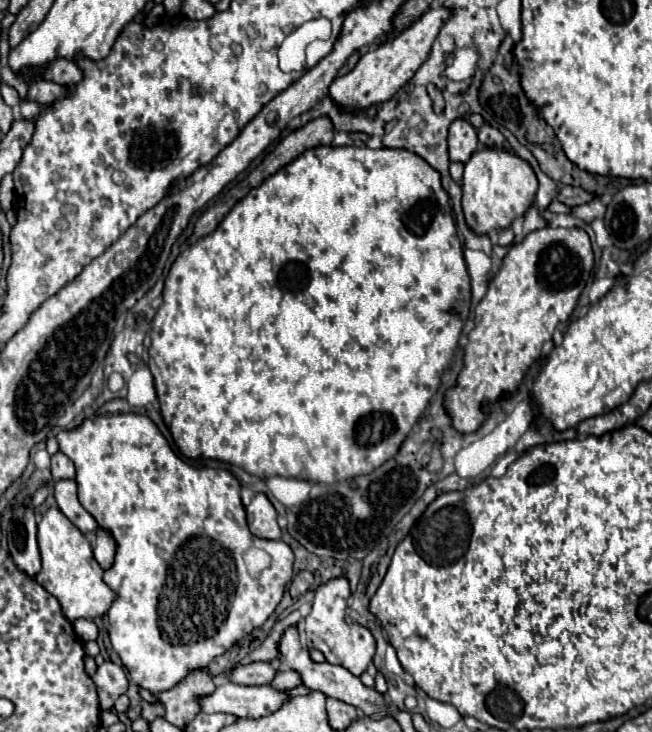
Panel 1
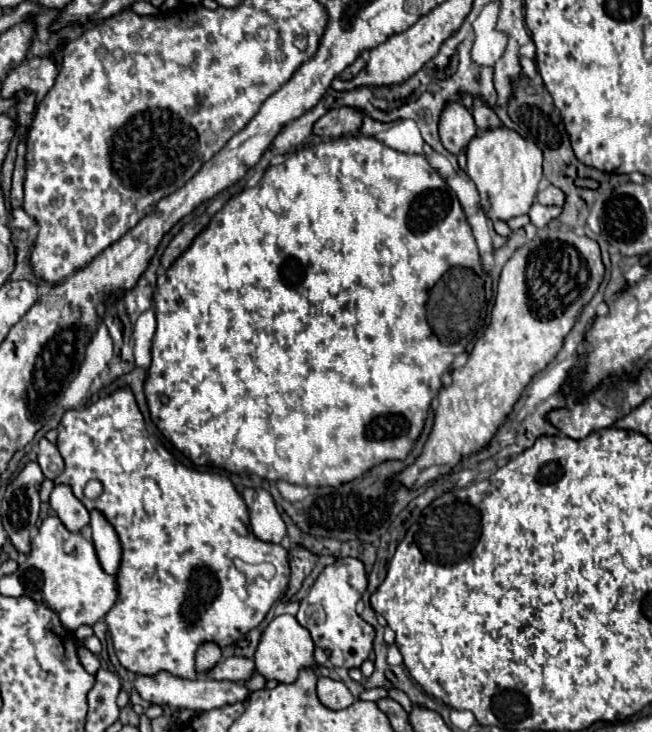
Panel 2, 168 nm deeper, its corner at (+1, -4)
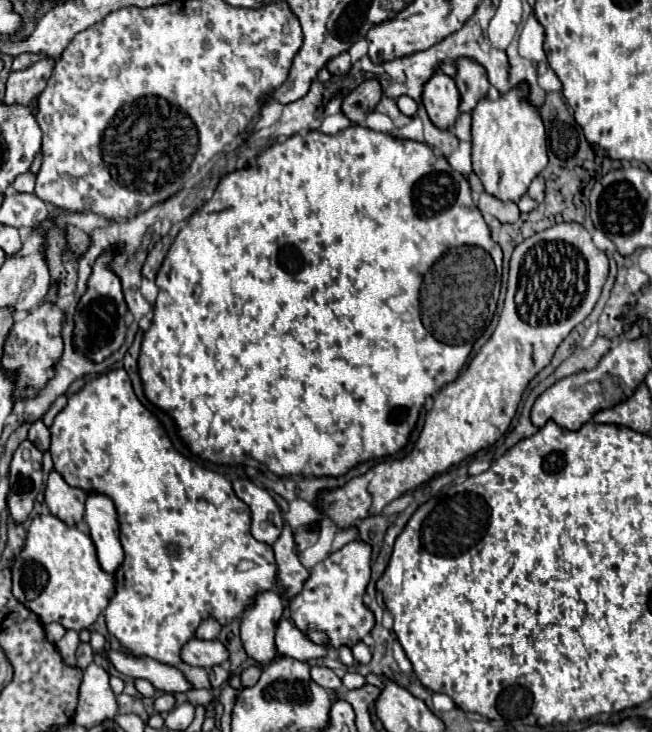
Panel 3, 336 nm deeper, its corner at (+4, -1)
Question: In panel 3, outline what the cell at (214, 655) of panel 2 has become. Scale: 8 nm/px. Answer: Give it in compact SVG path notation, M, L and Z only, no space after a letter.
M204 619L196 631L196 639L214 641L220 635L220 623L216 619Z

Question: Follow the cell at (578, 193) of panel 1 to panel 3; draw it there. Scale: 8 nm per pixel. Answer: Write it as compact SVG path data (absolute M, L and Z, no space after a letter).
M538 175L538 177L532 181L532 185L530 185L530 189L528 189L528 195L530 195L532 199L540 201L540 203L546 199L546 183L544 183L544 177L542 177L542 175Z

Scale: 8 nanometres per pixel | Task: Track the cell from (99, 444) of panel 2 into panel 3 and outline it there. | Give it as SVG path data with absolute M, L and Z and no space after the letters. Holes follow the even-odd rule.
M116 369L116 371L110 371L106 375L100 375L98 379L90 381L80 393L68 397L68 405L56 415L56 425L50 427L50 437L52 437L52 461L54 461L54 469L64 477L64 481L70 485L70 487L78 487L86 493L90 493L90 487L94 493L100 493L100 495L106 495L114 501L114 505L118 507L118 523L120 523L120 541L122 541L122 547L124 547L124 563L116 569L114 577L116 577L116 593L110 601L110 605L106 607L104 611L104 617L106 617L106 625L108 625L108 631L122 643L122 647L126 647L132 655L136 657L152 657L156 661L162 661L166 665L172 665L176 669L180 669L186 679L194 685L194 687L206 687L210 689L210 681L208 681L208 673L206 671L196 671L196 667L184 663L180 659L180 651L182 647L194 637L196 633L196 627L208 619L208 617L214 617L220 625L228 625L230 621L234 621L236 617L240 617L244 613L244 609L252 607L254 605L254 597L258 593L254 591L260 591L260 593L266 593L274 587L274 581L276 581L276 559L274 559L274 551L268 543L260 543L252 537L250 533L250 509L246 507L244 501L240 501L232 489L232 483L226 481L220 473L214 473L210 469L204 469L200 465L196 465L194 461L186 459L184 455L180 455L172 441L168 439L166 431L160 427L158 419L136 399L134 391L132 391L132 383L126 375L124 369ZM240 559L248 559L256 565L256 569L248 571L248 573L238 573L236 571L236 563Z

